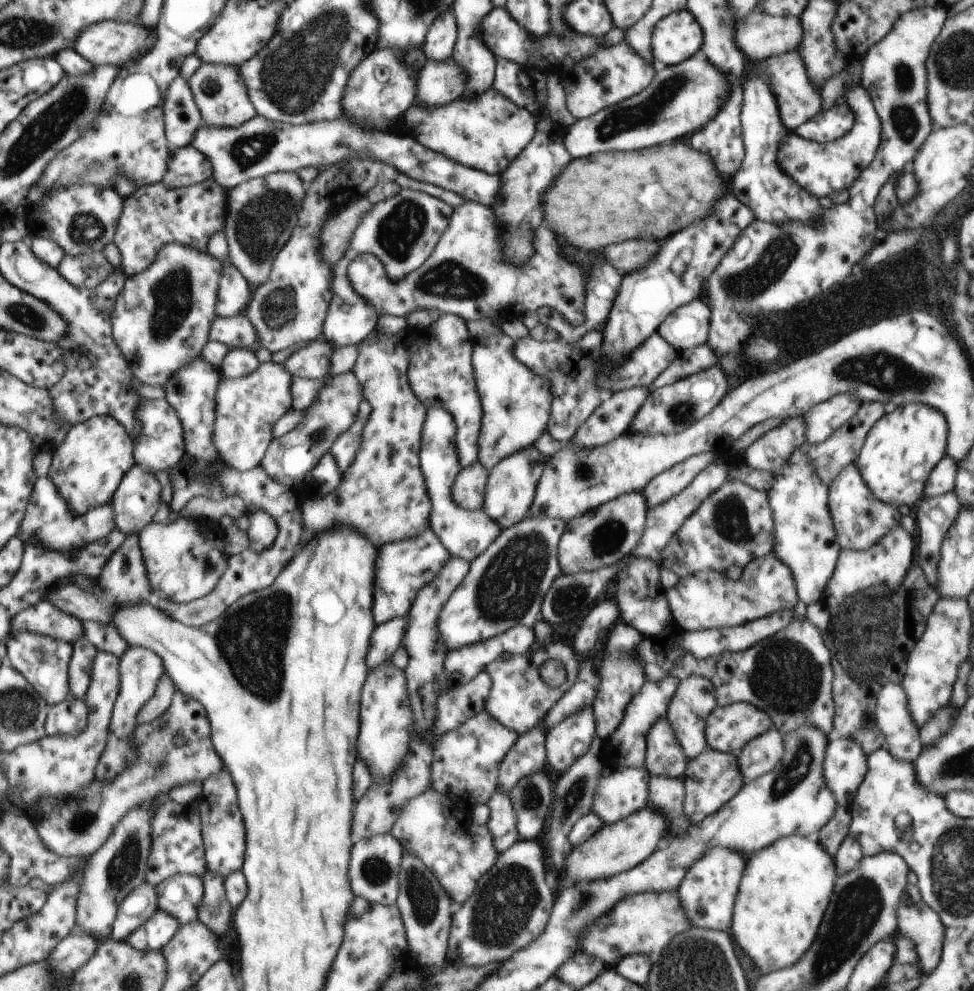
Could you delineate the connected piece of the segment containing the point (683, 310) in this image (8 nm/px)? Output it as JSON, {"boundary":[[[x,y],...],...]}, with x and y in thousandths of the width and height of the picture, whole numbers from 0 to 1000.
{"boundary":[[[722,301],[697,309],[679,325],[675,335],[695,355],[703,354],[727,343],[730,313]]]}

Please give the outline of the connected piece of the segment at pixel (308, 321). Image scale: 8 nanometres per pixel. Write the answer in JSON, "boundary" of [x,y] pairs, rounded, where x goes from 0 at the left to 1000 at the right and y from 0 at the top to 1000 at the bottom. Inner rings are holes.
{"boundary":[[[368,158],[361,161],[350,161],[330,169],[325,179],[314,188],[309,213],[306,213],[306,224],[292,250],[283,257],[276,282],[262,292],[259,292],[258,305],[253,318],[262,329],[266,339],[267,349],[273,353],[285,355],[306,345],[324,343],[332,337],[332,327],[342,302],[342,270],[330,257],[330,232],[334,223],[345,210],[368,202],[376,194],[384,190],[389,183],[405,183],[413,191],[423,191],[438,194],[463,209],[470,210],[478,202],[464,196],[462,192],[428,183],[392,162]]]}

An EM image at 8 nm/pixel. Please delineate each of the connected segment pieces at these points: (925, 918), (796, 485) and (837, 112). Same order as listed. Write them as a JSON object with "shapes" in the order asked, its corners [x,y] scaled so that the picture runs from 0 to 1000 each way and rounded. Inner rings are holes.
{"shapes":[[[[931,891],[924,903],[923,913],[921,916],[921,935],[926,946],[933,947],[940,955],[943,967],[945,967],[945,975],[949,979],[949,983],[955,983],[965,967],[965,957],[967,957],[967,931],[962,920],[955,916],[950,910],[941,893]]],[[[822,451],[814,458],[810,466],[796,478],[794,491],[786,496],[796,529],[794,557],[812,575],[819,603],[830,612],[844,605],[864,553],[859,546],[851,516],[850,490],[840,484],[835,467],[826,456],[828,451]]],[[[868,103],[850,112],[841,113],[830,123],[822,125],[815,133],[828,141],[841,144],[854,143],[864,139],[878,124],[878,113]]]]}

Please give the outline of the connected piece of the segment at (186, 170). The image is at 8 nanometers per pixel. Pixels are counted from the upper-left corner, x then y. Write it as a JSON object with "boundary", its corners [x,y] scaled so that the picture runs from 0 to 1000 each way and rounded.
{"boundary":[[[197,145],[180,150],[168,180],[165,182],[175,191],[184,191],[205,186],[218,180],[219,164]]]}

